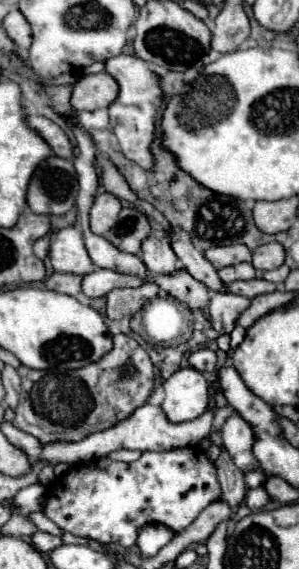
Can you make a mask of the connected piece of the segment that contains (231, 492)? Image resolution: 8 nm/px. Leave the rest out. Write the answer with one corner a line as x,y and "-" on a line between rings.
222,449
220,457
216,459
216,475
222,487
222,499
230,507
238,507
246,497
246,483
244,473
232,463
226,449

